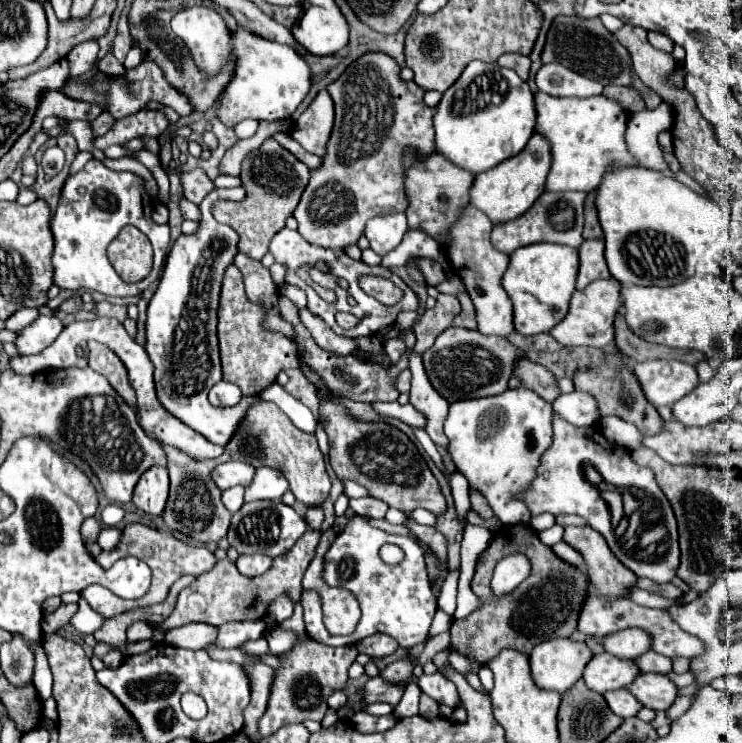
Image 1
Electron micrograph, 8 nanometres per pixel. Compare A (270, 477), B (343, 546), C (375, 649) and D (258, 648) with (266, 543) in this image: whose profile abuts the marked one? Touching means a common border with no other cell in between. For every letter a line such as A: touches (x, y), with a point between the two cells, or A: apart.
A: touches (262, 499)
B: apart
C: apart
D: apart

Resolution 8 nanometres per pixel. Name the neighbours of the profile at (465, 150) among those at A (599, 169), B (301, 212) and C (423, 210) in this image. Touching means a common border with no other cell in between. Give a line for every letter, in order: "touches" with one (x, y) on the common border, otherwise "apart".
A: touches (535, 111)
B: touches (433, 129)
C: touches (455, 163)

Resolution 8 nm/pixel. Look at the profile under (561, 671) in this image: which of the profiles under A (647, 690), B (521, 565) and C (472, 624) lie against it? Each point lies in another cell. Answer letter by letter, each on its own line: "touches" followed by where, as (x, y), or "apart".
A: apart
B: apart
C: touches (548, 639)

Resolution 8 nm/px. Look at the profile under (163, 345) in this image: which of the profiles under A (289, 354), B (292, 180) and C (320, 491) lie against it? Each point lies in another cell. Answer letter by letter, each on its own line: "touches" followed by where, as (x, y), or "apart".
A: touches (217, 314)
B: touches (225, 223)
C: touches (242, 422)

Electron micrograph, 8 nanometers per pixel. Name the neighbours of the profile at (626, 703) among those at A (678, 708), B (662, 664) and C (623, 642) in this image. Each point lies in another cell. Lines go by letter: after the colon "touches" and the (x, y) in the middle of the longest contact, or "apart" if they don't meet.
A: apart
B: apart
C: apart

